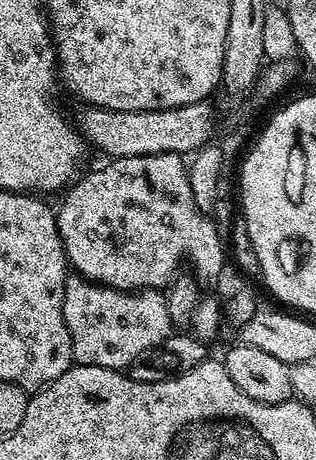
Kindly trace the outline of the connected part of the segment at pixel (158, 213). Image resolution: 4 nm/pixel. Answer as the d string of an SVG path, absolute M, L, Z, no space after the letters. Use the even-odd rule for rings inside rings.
M177 153L116 157L92 173L84 172L62 194L63 206L58 206L59 234L67 264L86 281L96 281L111 289L138 291L162 290L170 286L180 272L183 257L191 260L189 266L200 286L211 285L223 273L225 241L219 238L219 229L207 218L208 214L197 207L191 190L191 178L184 158Z

